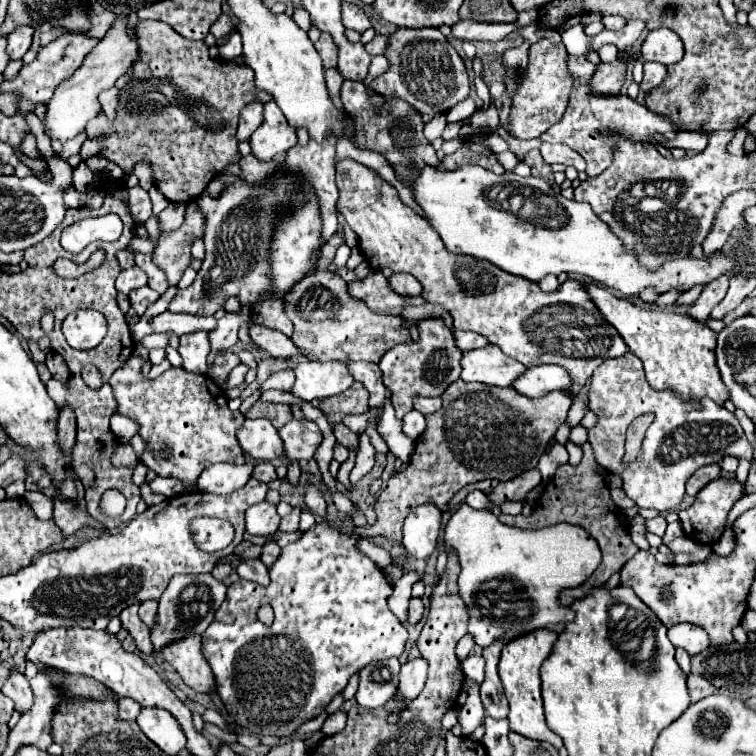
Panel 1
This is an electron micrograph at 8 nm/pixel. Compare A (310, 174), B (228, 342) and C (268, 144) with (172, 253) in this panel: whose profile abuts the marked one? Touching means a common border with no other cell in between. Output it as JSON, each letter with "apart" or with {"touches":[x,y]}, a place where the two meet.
{"A":{"touches":[202,217]},"B":"apart","C":"apart"}

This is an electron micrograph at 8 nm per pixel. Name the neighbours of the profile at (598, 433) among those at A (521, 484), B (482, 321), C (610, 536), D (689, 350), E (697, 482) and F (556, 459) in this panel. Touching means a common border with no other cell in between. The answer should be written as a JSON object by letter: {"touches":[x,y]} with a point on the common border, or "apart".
{"A":"apart","B":{"touches":[606,359]},"C":{"touches":[602,467]},"D":{"touches":[670,388]},"E":{"touches":[695,472]},"F":"apart"}

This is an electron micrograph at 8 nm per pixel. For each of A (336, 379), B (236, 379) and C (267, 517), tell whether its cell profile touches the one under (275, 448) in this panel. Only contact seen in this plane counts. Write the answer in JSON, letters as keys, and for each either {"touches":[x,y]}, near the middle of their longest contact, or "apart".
{"A":"apart","B":"apart","C":"apart"}

